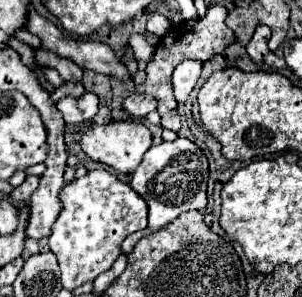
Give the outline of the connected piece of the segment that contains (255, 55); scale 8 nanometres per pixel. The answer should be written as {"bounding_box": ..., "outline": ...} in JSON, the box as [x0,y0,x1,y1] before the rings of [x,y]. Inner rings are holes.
{"bounding_box":[246,25,270,63],"outline":[[[258,25],[258,29],[254,31],[254,37],[246,45],[246,51],[254,63],[264,61],[264,57],[270,53],[268,39],[270,39],[270,29],[266,25]]]}

